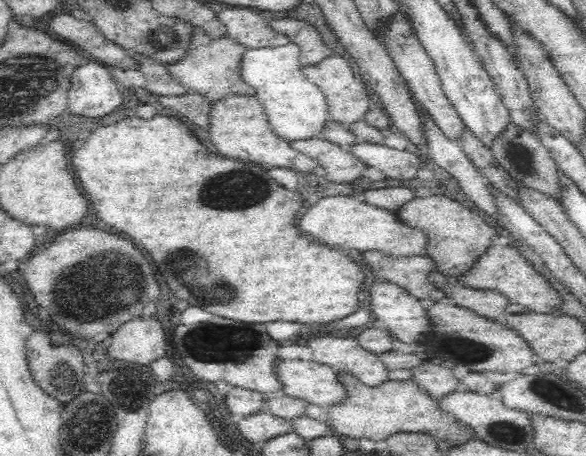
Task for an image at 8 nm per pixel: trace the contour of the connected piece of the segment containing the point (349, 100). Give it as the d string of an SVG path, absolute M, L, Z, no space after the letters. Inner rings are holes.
M339 52L316 65L303 66L306 76L317 83L326 94L326 98L329 99L332 119L345 125L362 120L364 115L370 111L370 102L373 98L362 83L362 77L354 73L348 60L349 56L346 53Z

